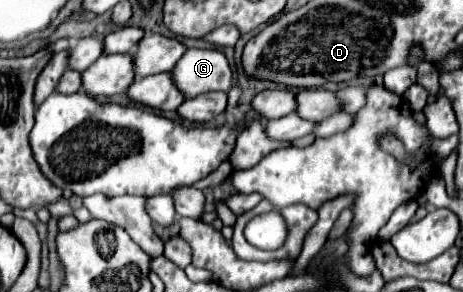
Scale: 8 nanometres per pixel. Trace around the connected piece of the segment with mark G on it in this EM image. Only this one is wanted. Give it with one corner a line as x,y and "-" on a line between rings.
191,48
171,74
179,90
185,92
185,98
195,98
211,90
229,92
233,84
229,60
215,48

